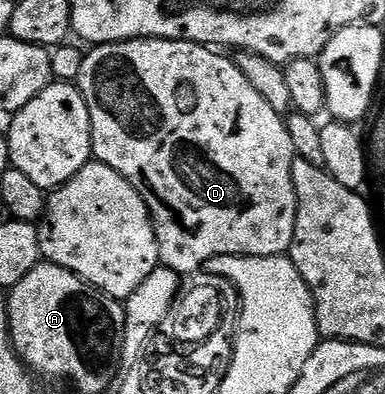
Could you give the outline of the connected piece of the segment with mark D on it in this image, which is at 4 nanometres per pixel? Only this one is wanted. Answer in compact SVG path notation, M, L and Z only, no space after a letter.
M132 38L126 42L103 42L94 45L88 51L83 60L83 68L79 72L75 83L81 95L85 98L85 103L89 109L91 116L91 140L93 141L93 158L98 162L107 164L111 168L115 168L123 175L127 175L131 185L137 189L143 196L143 200L147 204L150 214L153 216L153 227L155 228L155 236L157 237L157 247L159 248L159 256L161 257L160 265L167 266L171 270L177 271L178 275L193 274L201 265L212 263L213 259L222 256L285 256L289 253L289 245L293 242L295 236L295 224L297 223L297 197L295 196L295 184L293 183L293 159L295 151L293 151L293 134L285 127L282 111L271 108L271 104L263 98L255 88L255 84L251 84L249 77L243 73L240 65L236 61L233 62L229 58L224 58L224 53L218 52L216 49L208 46L201 46L198 42L180 42L179 40L171 40L170 38Z

